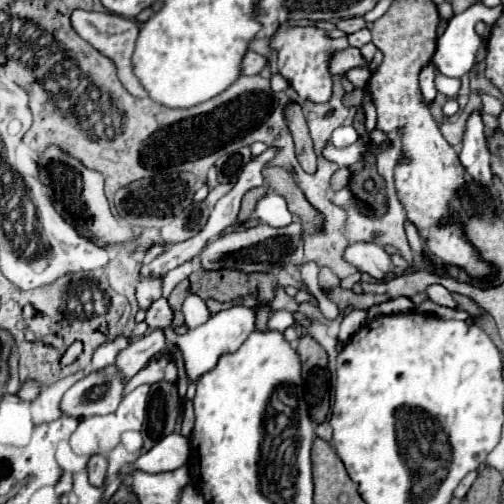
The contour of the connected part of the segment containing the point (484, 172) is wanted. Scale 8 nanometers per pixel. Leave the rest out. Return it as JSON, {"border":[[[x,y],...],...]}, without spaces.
{"border":[[[473,111],[467,119],[459,161],[465,167],[465,171],[473,177],[473,181],[491,183],[493,179],[491,153],[487,147],[487,135],[485,135],[481,111]]]}

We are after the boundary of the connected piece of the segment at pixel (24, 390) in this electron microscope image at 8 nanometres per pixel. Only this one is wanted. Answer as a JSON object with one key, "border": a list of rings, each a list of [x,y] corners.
{"border":[[[27,379],[27,381],[21,381],[19,385],[19,391],[17,391],[17,397],[31,403],[33,399],[37,399],[41,395],[41,389],[43,385],[39,381],[33,381],[33,379]]]}

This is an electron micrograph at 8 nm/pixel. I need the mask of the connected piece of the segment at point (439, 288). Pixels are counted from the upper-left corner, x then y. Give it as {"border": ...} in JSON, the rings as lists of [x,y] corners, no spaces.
{"border":[[[429,285],[427,287],[427,297],[431,301],[435,301],[437,305],[445,305],[445,307],[457,307],[457,303],[453,301],[453,295],[443,287],[443,285]]]}

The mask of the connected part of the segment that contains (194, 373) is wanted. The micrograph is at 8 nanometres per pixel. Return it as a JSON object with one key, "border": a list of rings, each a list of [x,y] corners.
{"border":[[[235,305],[231,309],[211,315],[207,323],[203,323],[195,329],[189,329],[185,335],[177,335],[173,329],[163,329],[163,331],[165,331],[167,341],[173,341],[173,345],[181,351],[189,383],[199,383],[203,373],[209,373],[211,369],[215,369],[215,365],[217,365],[219,357],[223,357],[223,353],[235,353],[253,329],[255,329],[255,311],[251,307]]]}

